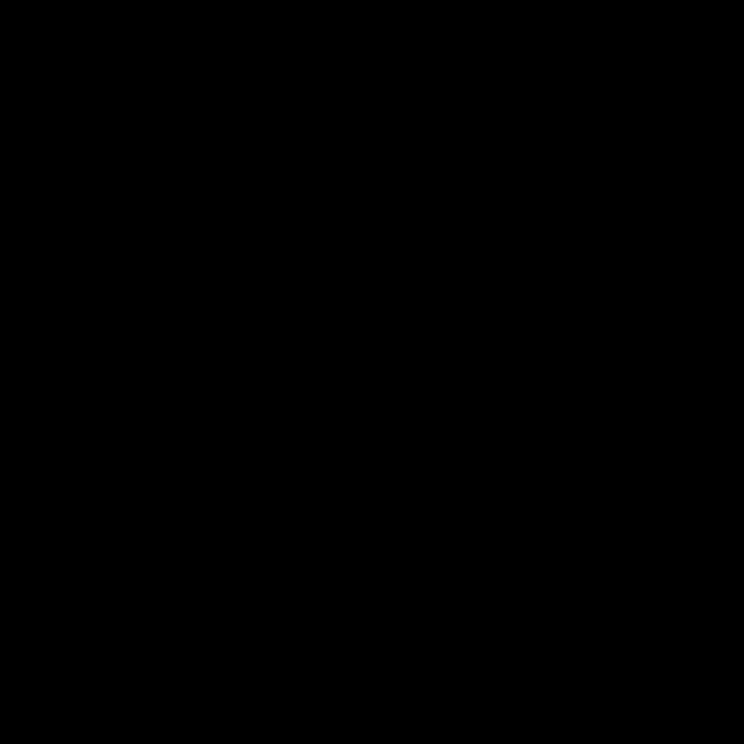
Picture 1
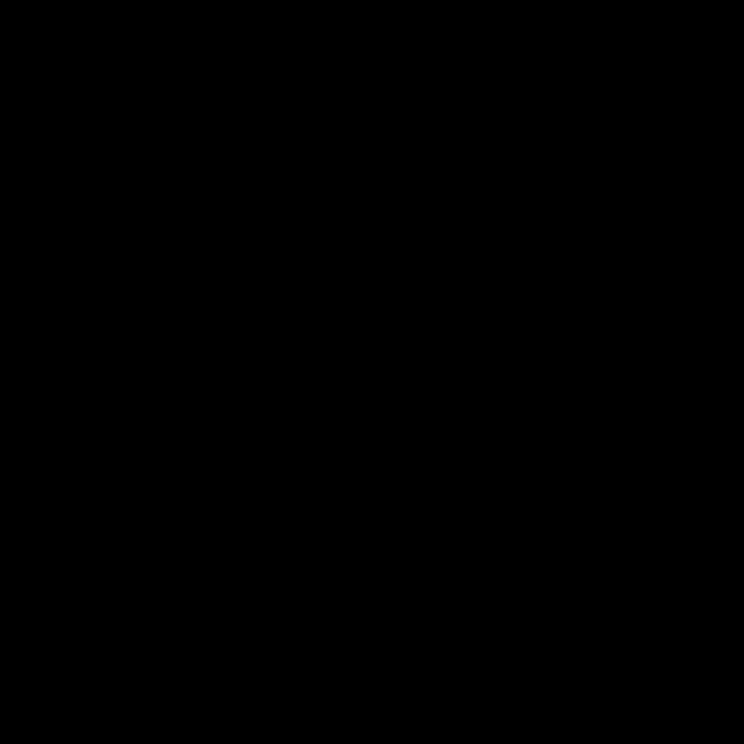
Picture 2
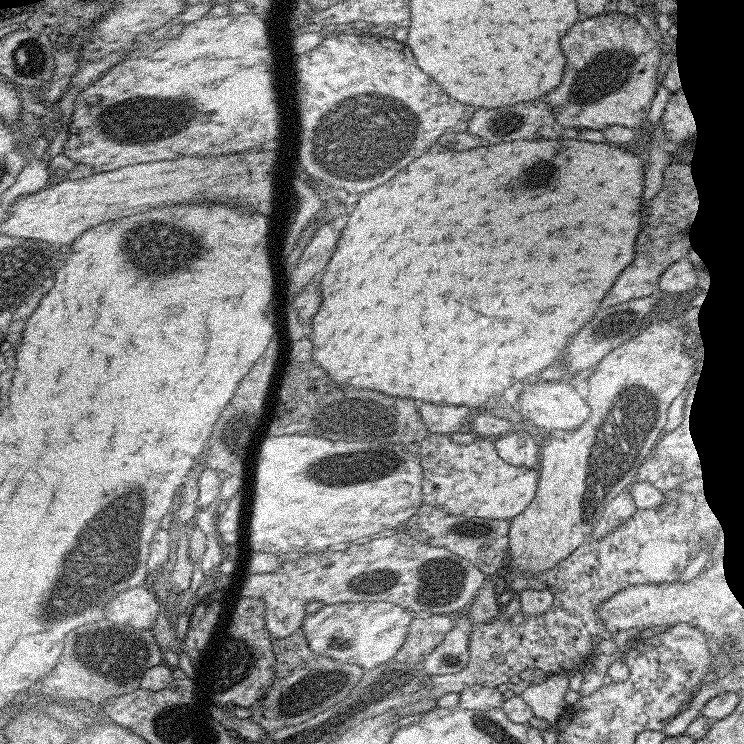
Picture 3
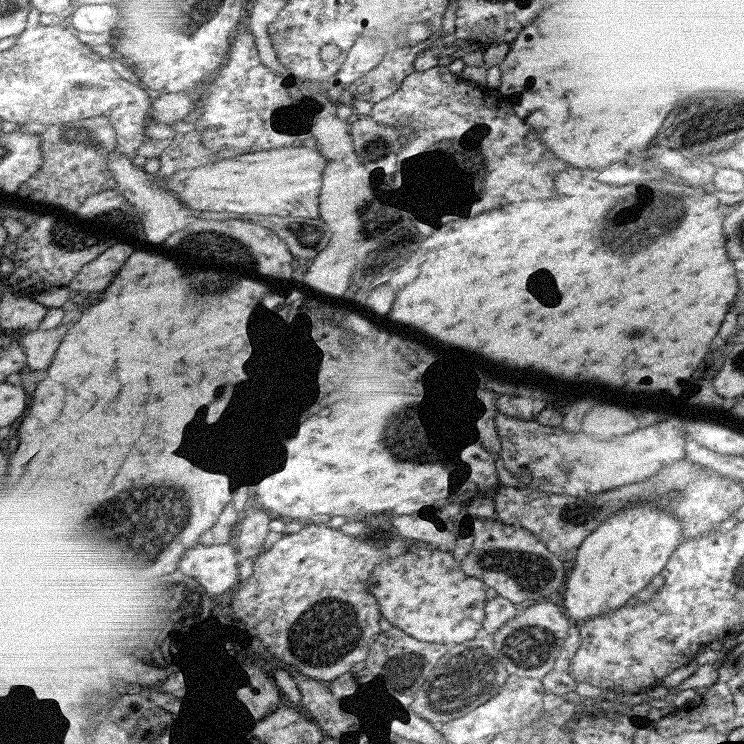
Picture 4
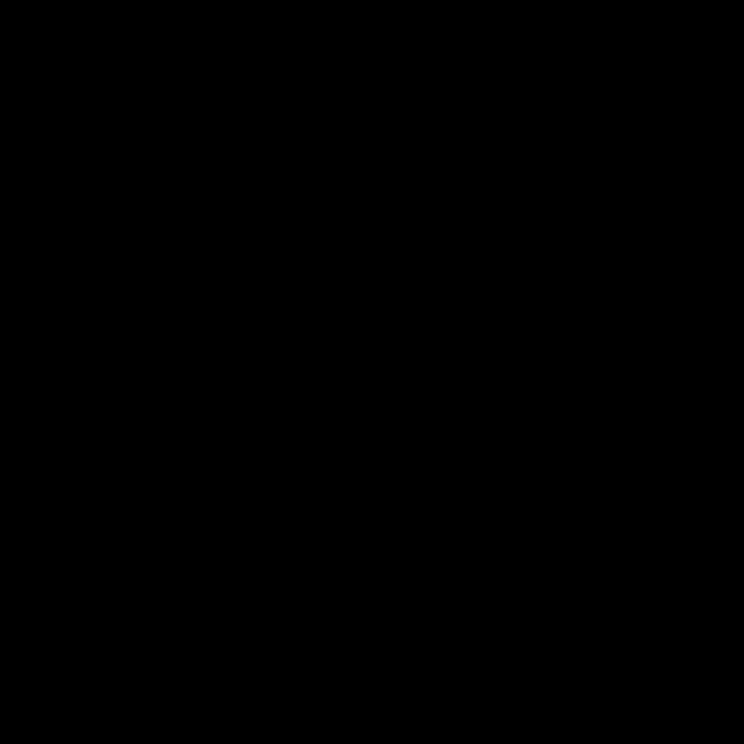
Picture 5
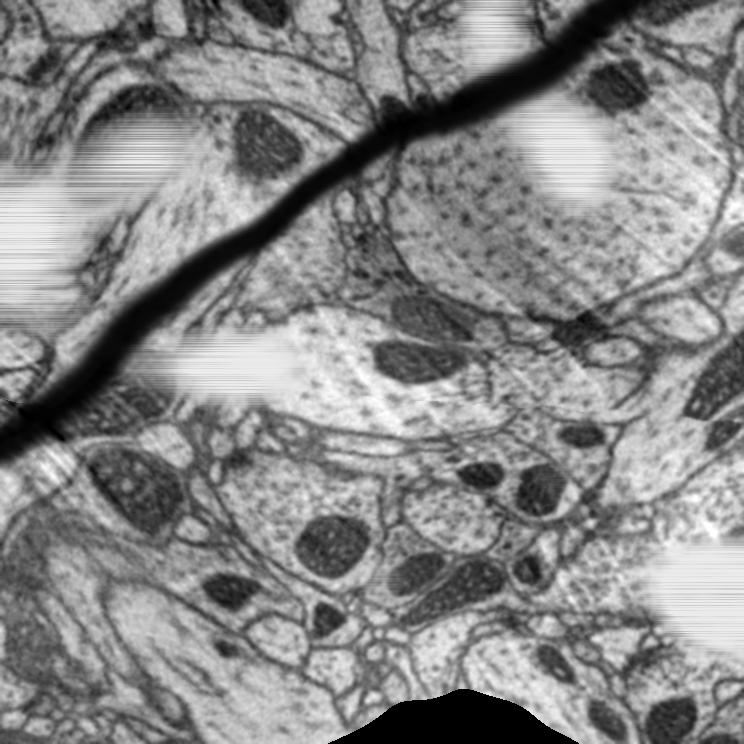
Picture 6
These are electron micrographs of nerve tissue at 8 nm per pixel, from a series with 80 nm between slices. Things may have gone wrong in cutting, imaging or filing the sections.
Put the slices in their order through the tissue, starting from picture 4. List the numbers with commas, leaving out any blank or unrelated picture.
4, 6, 3

